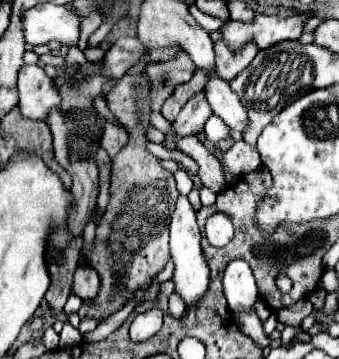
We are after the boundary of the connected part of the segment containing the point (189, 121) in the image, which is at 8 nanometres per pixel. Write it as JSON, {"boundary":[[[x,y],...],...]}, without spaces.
{"boundary":[[[204,91],[194,95],[180,111],[178,119],[172,123],[172,131],[170,135],[166,135],[164,139],[164,149],[172,151],[176,149],[176,139],[178,137],[188,137],[188,135],[198,135],[204,129],[206,119],[210,117],[210,107],[208,101],[204,97]]]}

